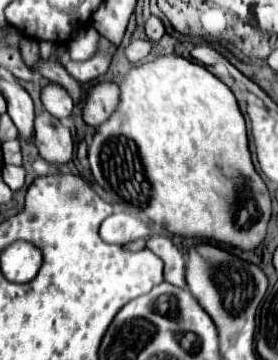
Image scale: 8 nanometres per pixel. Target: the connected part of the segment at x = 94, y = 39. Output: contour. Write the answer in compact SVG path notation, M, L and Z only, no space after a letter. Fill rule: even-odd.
M87 27L69 41L69 57L75 61L87 61L97 53L97 47L99 47L99 33L93 27Z

